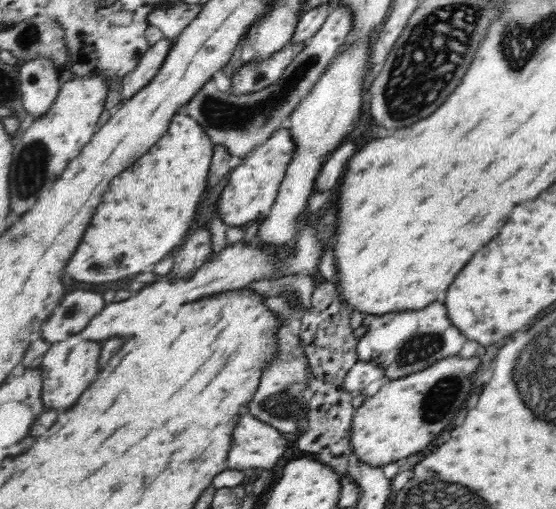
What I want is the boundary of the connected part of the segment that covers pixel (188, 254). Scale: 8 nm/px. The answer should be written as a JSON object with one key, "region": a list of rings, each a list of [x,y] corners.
{"region":[[[206,227],[196,229],[190,239],[180,247],[180,251],[176,253],[176,263],[172,273],[168,273],[166,277],[174,280],[185,280],[189,278],[194,270],[197,270],[213,253],[212,238],[210,238],[210,230]]]}

